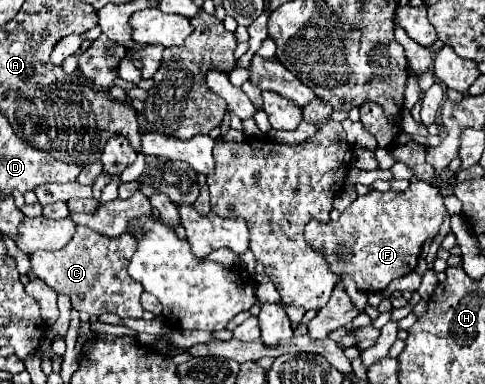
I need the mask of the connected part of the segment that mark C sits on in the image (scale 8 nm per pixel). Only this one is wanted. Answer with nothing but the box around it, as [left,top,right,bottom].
[31,225,143,319]

